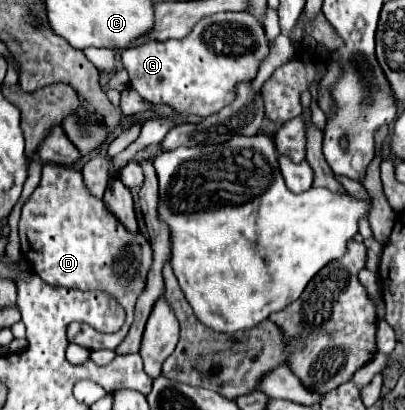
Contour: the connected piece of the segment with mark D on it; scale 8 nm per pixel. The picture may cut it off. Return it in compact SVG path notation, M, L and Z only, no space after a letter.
M47 163L41 181L29 201L23 205L19 221L21 251L31 271L53 287L73 287L81 291L101 289L111 293L127 311L127 321L115 335L95 331L88 324L72 322L67 327L69 343L77 343L89 351L115 349L127 335L133 323L133 307L145 289L147 271L153 261L153 251L143 235L131 235L105 209L101 199L95 199L83 185L83 175L75 167Z

